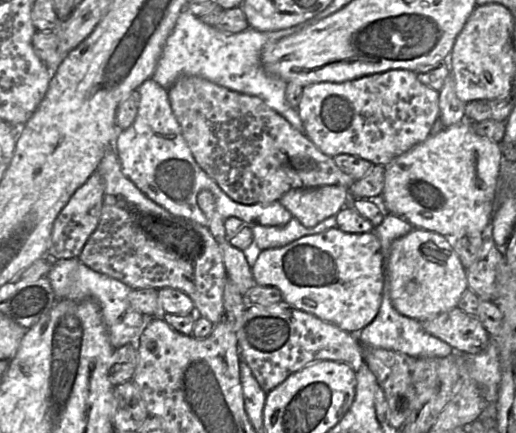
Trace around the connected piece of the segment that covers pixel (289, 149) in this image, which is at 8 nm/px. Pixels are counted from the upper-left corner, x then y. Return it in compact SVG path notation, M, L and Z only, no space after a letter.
M181 76L168 89L168 96L171 108L178 123L180 124L182 134L190 148L196 162L210 178L224 191L232 200L243 205L270 204L277 202L281 197L291 191L300 189L314 189L323 186L343 186L347 189L354 183L354 179L342 172L335 164L333 158L323 154L312 141L303 133L296 130L280 114L269 108L263 100L258 97L231 91L225 87L219 86L206 79L196 76Z

